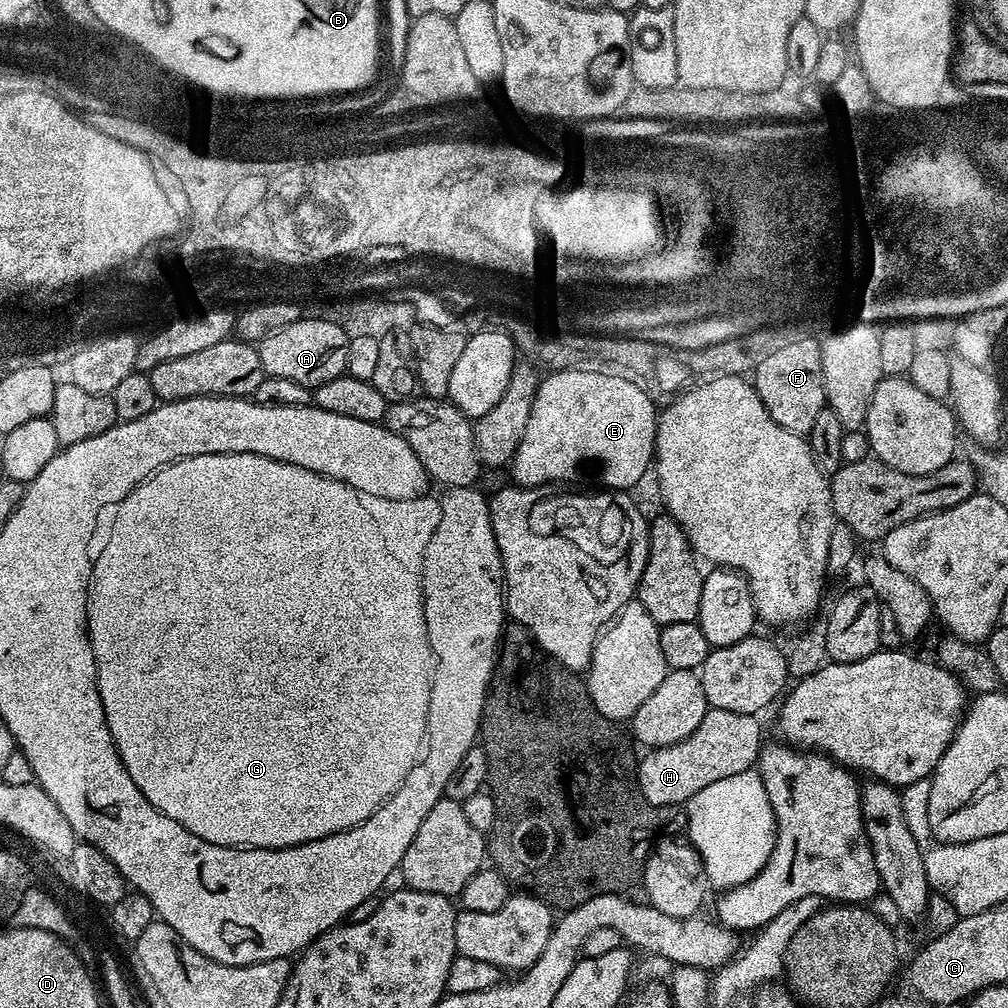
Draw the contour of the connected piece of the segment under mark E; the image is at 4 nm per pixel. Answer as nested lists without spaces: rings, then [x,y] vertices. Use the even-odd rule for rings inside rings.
[[[562,370],[561,372],[548,372],[547,375],[543,377],[539,381],[539,384],[536,388],[536,393],[533,396],[532,400],[532,409],[529,414],[529,421],[526,422],[525,432],[522,434],[521,440],[517,444],[516,452],[513,454],[512,459],[510,461],[510,476],[513,481],[517,485],[526,487],[526,488],[540,488],[541,486],[545,486],[544,484],[556,484],[559,480],[576,480],[579,476],[584,476],[589,472],[590,475],[593,476],[594,479],[597,480],[597,485],[603,486],[608,490],[632,490],[632,487],[635,486],[636,483],[639,482],[640,479],[643,478],[644,475],[649,475],[650,469],[654,464],[654,453],[656,451],[656,422],[658,419],[658,408],[657,405],[652,401],[648,395],[642,390],[638,390],[638,386],[634,386],[634,382],[626,382],[626,378],[614,378],[614,374],[598,374],[597,372],[591,372],[590,370]]]

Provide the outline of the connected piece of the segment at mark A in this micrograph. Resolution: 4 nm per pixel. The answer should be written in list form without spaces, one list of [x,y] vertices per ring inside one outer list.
[[[301,318],[270,333],[260,341],[258,347],[262,366],[269,377],[290,379],[291,382],[300,383],[314,390],[322,382],[330,382],[334,378],[345,375],[348,341],[347,333],[334,321]]]

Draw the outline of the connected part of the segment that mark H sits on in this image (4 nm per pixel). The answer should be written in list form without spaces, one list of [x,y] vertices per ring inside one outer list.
[[[709,708],[706,718],[698,722],[698,730],[682,742],[665,748],[653,748],[638,764],[642,794],[652,804],[687,805],[698,790],[706,790],[710,782],[731,778],[733,774],[753,771],[760,758],[759,715],[734,714],[734,710]]]

